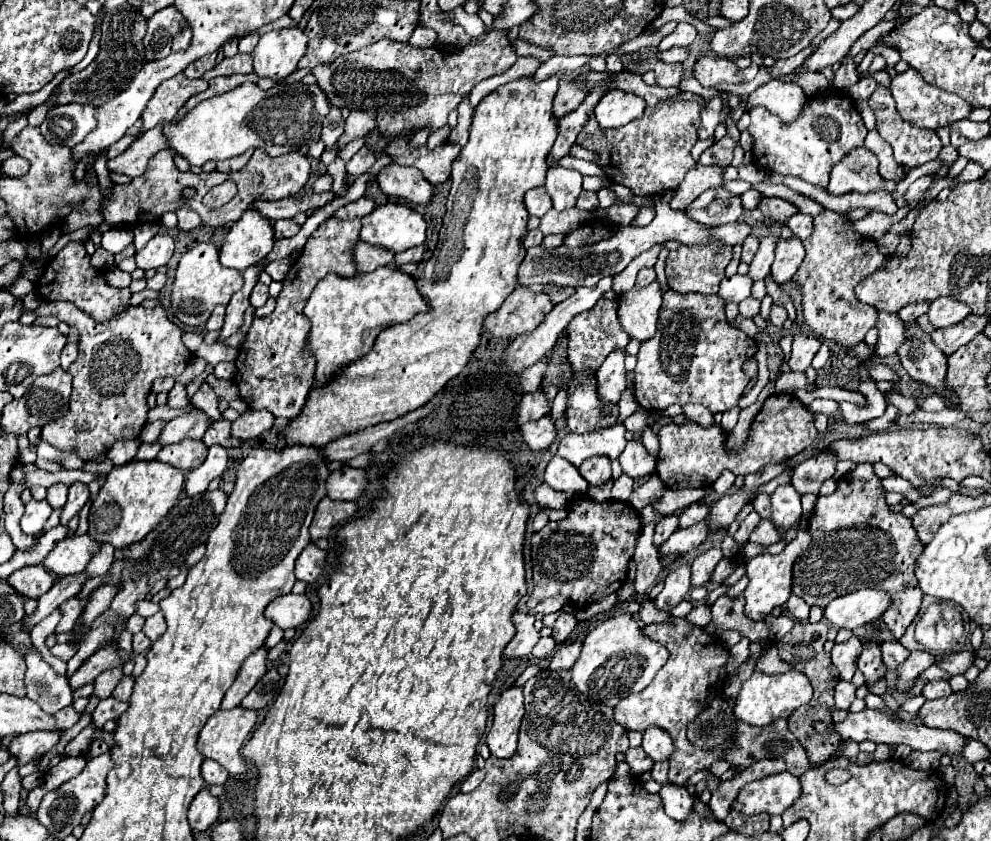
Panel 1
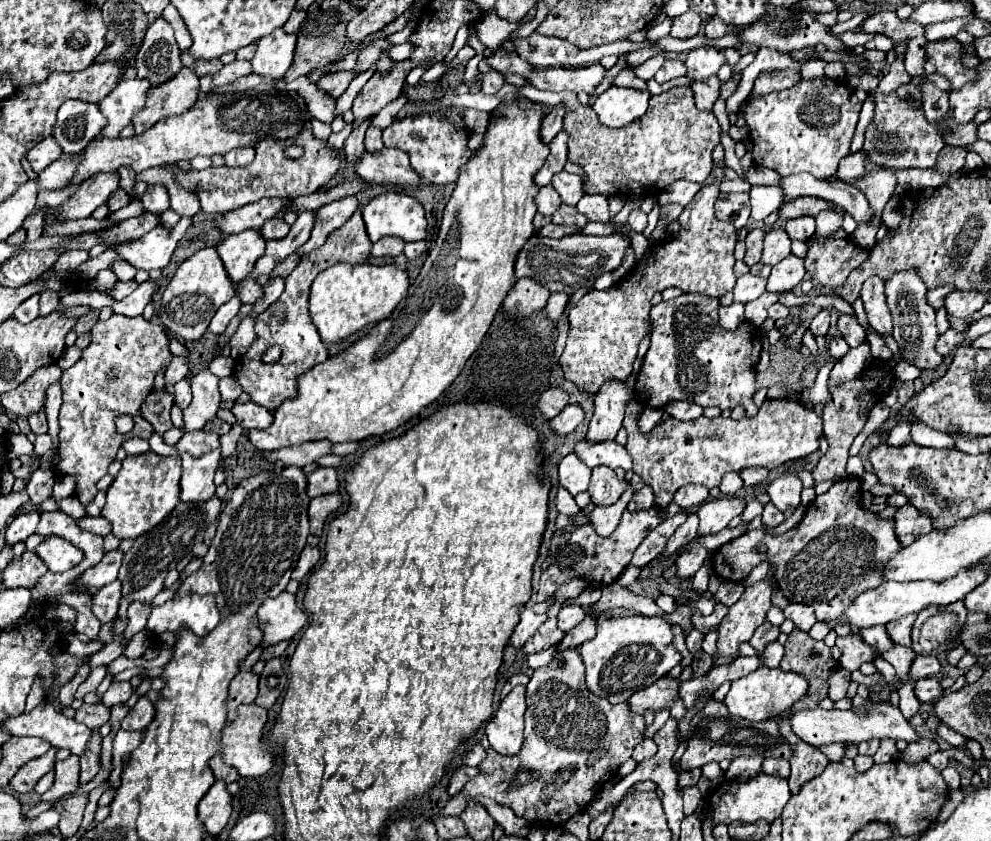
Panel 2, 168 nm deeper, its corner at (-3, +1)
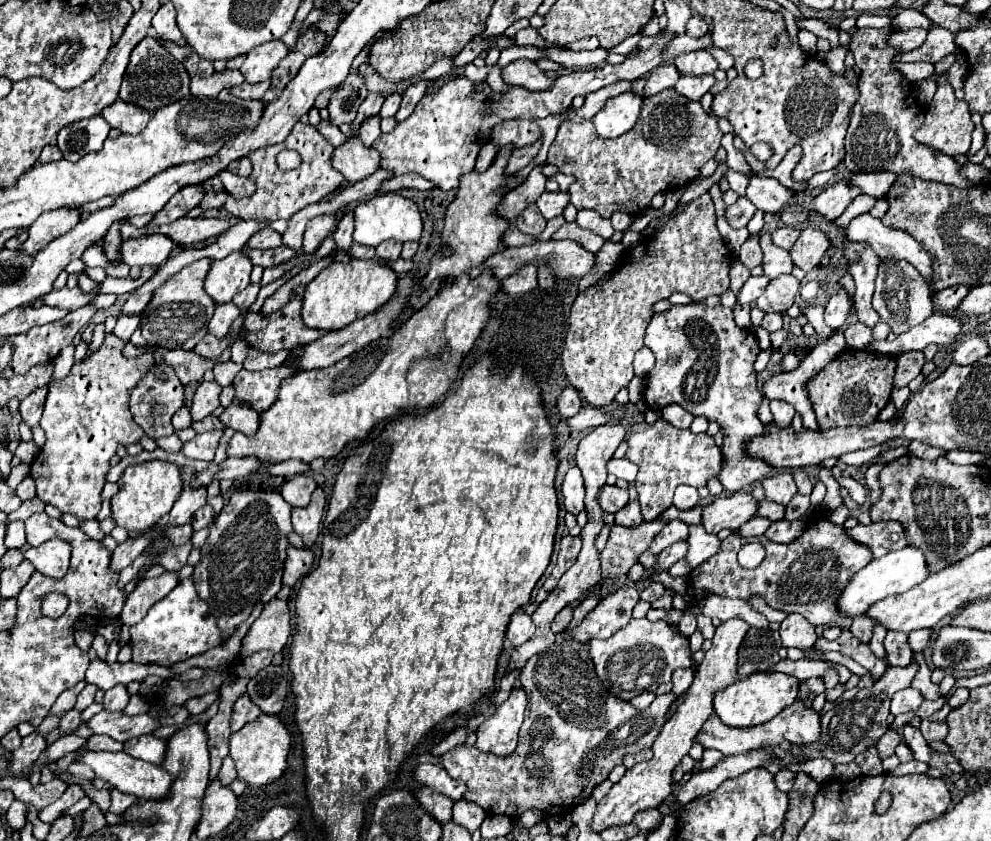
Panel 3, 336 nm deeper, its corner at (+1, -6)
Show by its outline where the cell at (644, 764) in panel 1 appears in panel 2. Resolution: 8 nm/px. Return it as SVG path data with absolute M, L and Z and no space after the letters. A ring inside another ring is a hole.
M643 740L643 742L637 744L637 748L633 750L633 758L635 758L637 762L643 762L643 760L655 756L655 752L657 752L657 744L655 744L653 740Z

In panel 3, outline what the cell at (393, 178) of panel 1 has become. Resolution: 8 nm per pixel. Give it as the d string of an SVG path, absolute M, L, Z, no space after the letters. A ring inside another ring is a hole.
M347 139L341 147L333 151L333 167L345 175L349 183L357 183L359 179L369 177L379 169L381 155L373 147L365 147L361 139Z

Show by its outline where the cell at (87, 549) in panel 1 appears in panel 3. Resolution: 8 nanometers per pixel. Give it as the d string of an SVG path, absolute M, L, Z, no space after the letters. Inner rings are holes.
M49 539L37 547L25 551L25 559L47 577L63 577L69 569L71 547L63 539Z

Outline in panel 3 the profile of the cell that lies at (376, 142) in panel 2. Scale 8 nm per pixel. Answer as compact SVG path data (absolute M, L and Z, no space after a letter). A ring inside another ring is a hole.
M373 115L373 117L365 119L365 123L361 123L361 127L359 127L359 139L363 141L365 147L371 147L371 143L381 135L379 123L381 123L379 115Z

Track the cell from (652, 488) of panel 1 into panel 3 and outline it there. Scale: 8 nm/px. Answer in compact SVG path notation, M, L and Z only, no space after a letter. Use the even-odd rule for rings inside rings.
M629 501L623 509L619 509L615 513L615 523L623 527L637 527L639 523L643 523L639 501Z

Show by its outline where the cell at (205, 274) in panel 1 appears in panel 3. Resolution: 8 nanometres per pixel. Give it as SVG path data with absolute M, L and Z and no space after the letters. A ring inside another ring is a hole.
M209 259L195 261L183 267L179 273L169 277L155 293L153 301L149 301L147 309L141 313L139 329L145 341L159 349L193 349L201 337L207 335L209 319L213 317L215 303L205 293L203 283L209 273Z

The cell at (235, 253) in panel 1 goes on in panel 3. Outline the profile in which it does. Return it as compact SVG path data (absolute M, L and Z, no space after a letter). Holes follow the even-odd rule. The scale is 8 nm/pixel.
M243 251L231 253L221 261L213 261L205 279L205 291L213 297L215 305L229 303L235 293L249 285L251 263Z

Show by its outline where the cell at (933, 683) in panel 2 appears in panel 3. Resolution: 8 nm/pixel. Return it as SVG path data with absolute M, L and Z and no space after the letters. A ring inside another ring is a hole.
M907 687L903 691L897 691L891 699L891 713L899 715L899 713L907 713L907 711L915 711L919 705L923 703L923 697L919 691Z

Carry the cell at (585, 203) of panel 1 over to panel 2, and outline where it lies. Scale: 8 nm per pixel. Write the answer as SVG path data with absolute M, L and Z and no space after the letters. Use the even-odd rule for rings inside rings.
M585 194L579 200L577 210L593 222L609 222L609 218L611 218L609 208L607 208L607 196L603 196L603 194Z

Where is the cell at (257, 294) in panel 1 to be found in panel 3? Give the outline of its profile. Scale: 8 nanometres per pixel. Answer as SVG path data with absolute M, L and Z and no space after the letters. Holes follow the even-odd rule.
M251 283L247 289L243 289L241 293L237 293L237 295L233 297L233 303L235 303L241 311L249 309L249 307L255 303L255 299L257 299L259 289L261 289L261 285L253 285L253 283Z

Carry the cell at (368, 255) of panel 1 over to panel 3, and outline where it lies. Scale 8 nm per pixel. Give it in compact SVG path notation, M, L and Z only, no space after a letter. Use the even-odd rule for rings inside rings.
M385 241L375 251L377 251L377 257L383 259L383 261L397 261L399 259L399 253L401 253L401 243Z

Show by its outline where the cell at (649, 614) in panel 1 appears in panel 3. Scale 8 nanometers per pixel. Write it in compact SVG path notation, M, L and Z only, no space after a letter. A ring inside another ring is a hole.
M677 669L673 675L673 693L681 695L689 689L689 685L693 683L693 671L691 669Z

